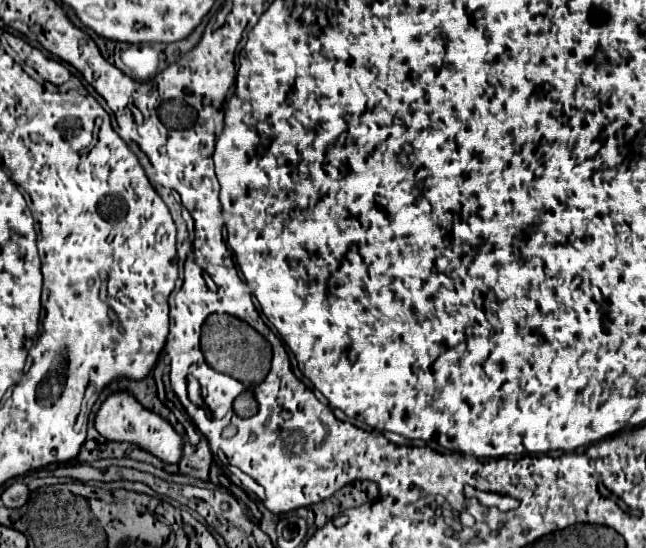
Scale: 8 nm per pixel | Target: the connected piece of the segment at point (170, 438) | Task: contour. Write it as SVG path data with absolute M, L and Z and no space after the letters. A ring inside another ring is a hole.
M127 390L113 392L113 394L109 394L105 398L105 402L101 404L101 408L97 410L95 428L107 440L135 442L135 444L147 448L147 452L157 454L161 460L165 460L169 464L175 464L175 462L181 460L181 446L183 446L181 436L171 428L171 424L167 420L163 420L155 412L149 412Z

